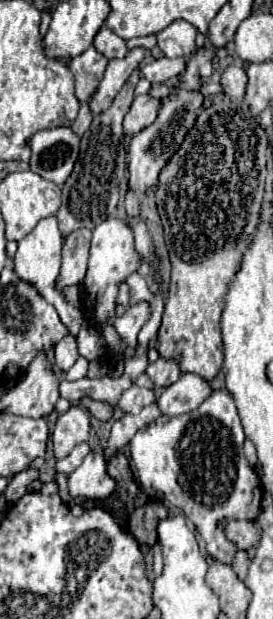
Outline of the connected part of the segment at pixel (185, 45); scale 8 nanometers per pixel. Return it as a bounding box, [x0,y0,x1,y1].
[156,20,196,58]

